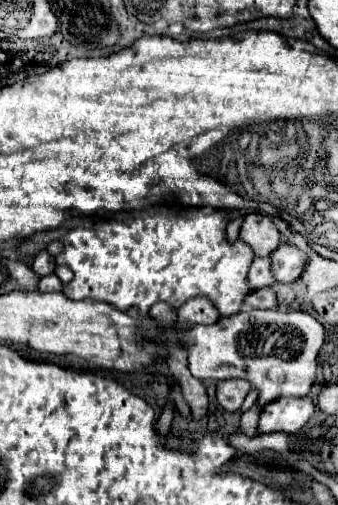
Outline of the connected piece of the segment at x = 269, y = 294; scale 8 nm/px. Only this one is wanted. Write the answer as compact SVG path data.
M260 288L260 290L252 290L246 298L244 304L250 308L276 308L276 292L272 288Z

